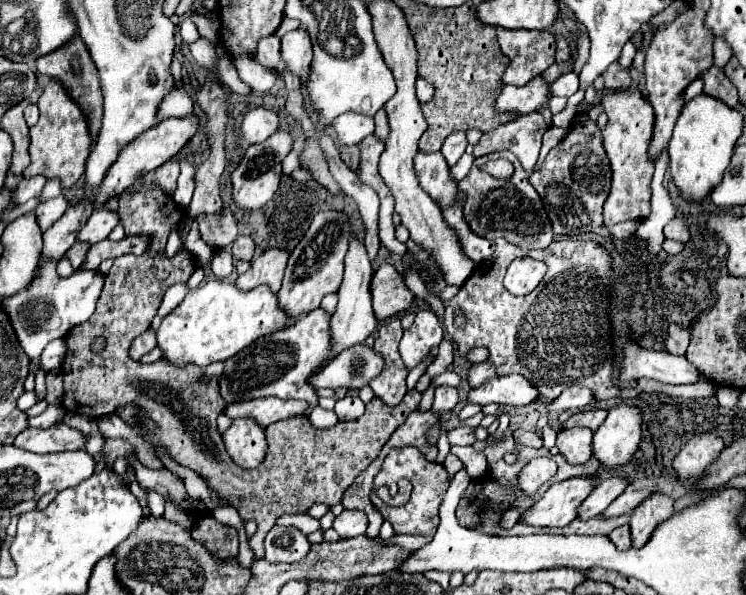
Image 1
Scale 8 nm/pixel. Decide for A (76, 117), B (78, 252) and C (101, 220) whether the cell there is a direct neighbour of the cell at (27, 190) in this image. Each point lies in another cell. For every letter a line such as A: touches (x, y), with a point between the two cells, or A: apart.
A: touches (36, 175)
B: apart
C: apart

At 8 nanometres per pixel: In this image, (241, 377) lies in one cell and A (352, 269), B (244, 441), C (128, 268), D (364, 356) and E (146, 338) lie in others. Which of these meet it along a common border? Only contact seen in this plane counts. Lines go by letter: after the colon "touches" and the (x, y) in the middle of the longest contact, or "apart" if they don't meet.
A: touches (331, 341)
B: apart
C: touches (220, 392)
D: touches (311, 376)
E: apart

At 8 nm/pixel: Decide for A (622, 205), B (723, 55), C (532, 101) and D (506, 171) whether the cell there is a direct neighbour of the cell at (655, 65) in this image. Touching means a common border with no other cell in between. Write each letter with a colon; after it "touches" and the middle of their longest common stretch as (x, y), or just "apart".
A: touches (652, 130)
B: touches (713, 50)
C: apart
D: apart

